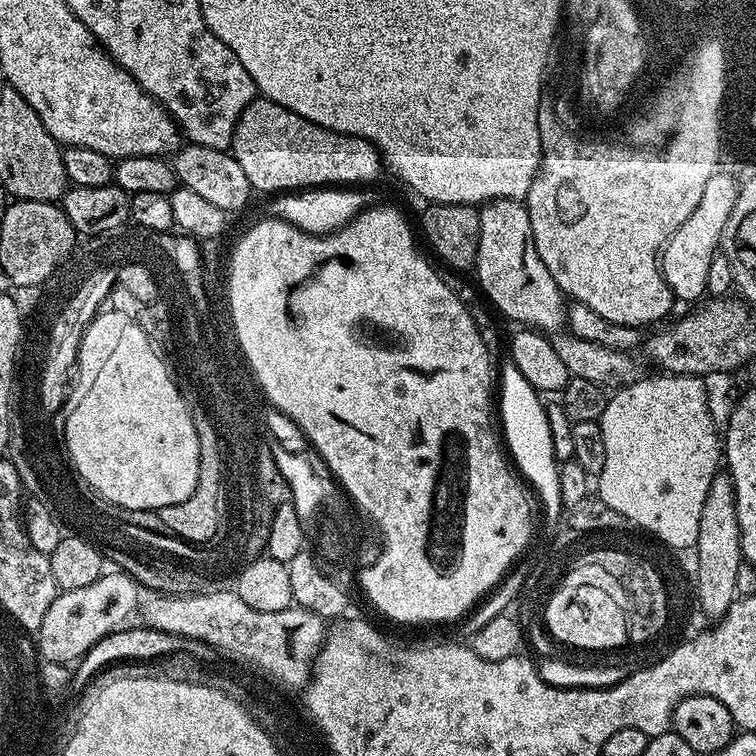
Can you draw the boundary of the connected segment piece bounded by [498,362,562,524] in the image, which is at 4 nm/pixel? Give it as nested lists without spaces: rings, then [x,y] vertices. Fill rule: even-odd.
[[[505,363],[505,368],[501,372],[499,369],[498,420],[502,425],[502,439],[519,475],[527,481],[532,492],[536,491],[536,496],[540,499],[541,506],[544,507],[545,522],[556,524],[560,520],[560,512],[562,513],[558,490],[560,469],[552,449],[545,405],[539,399],[541,400],[541,397],[536,389],[530,386],[530,382],[526,382],[526,378],[522,378],[522,374],[518,374],[518,370],[512,363]]]

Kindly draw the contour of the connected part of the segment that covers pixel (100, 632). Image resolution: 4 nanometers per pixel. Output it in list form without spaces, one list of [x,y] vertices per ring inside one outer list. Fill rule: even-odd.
[[[105,571],[103,576],[90,582],[90,586],[56,595],[38,633],[38,652],[47,663],[71,665],[79,661],[103,636],[117,631],[135,608],[137,611],[142,600],[140,584],[125,571],[113,571]]]

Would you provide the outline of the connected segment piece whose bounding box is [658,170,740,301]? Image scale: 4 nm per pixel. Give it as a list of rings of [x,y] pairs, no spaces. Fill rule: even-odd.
[[[717,170],[710,182],[706,182],[706,191],[702,193],[698,206],[694,206],[694,214],[690,214],[690,218],[686,218],[686,222],[682,222],[682,226],[678,226],[678,230],[674,230],[672,237],[665,242],[658,267],[677,301],[699,301],[699,296],[707,293],[706,273],[710,270],[710,262],[714,262],[721,251],[720,239],[724,237],[726,222],[730,222],[730,210],[734,210],[739,193],[737,177],[732,172]]]

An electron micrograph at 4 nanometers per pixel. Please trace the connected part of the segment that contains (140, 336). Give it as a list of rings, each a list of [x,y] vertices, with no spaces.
[[[128,328],[128,332],[124,332],[124,340],[116,344],[112,360],[104,364],[104,372],[100,372],[96,388],[88,392],[88,400],[76,408],[76,416],[72,416],[72,420],[62,420],[66,446],[78,472],[88,476],[93,490],[102,499],[139,514],[190,498],[198,482],[199,470],[198,434],[194,434],[191,425],[186,423],[184,403],[168,384],[168,375],[161,370],[160,359],[152,356],[154,348],[148,348],[150,341],[152,339],[147,333]]]

